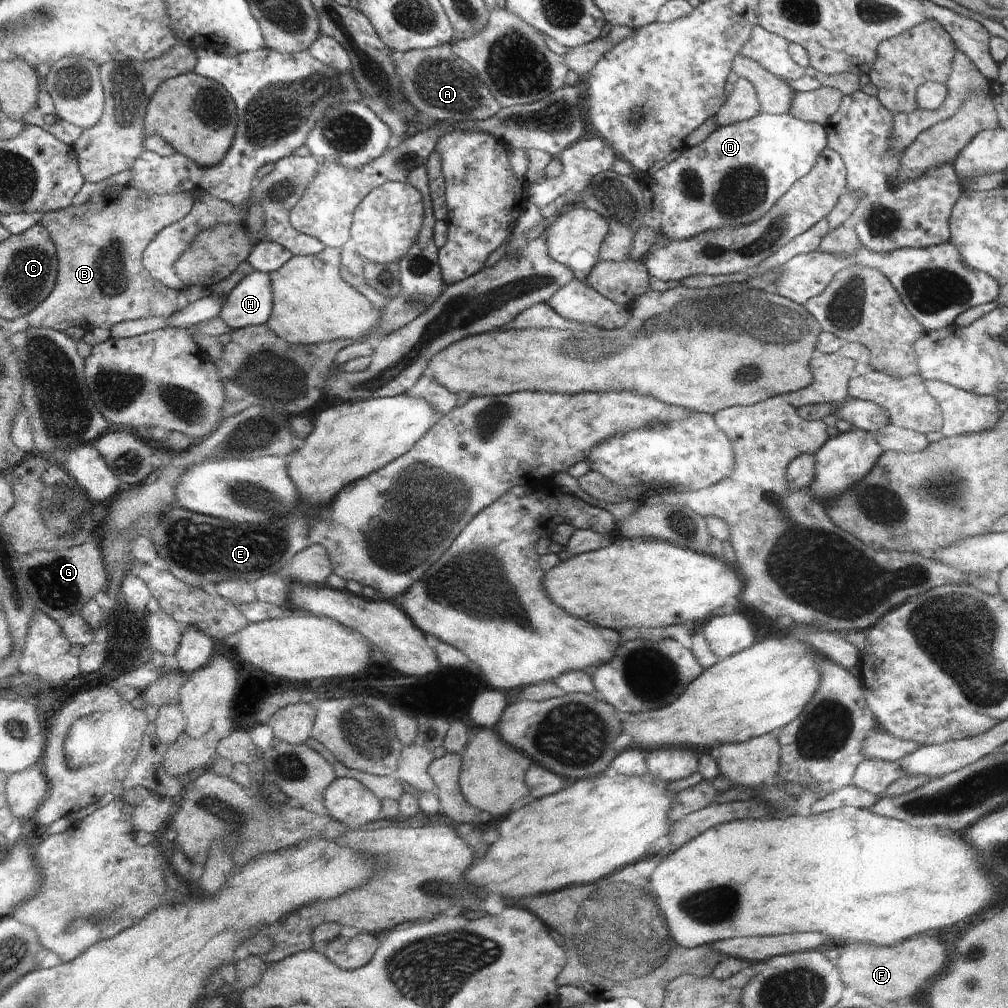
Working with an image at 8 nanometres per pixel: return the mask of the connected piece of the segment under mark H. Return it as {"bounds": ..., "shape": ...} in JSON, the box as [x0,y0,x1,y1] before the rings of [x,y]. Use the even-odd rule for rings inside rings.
{"bounds":[219,271,273,329],"shape":[[[254,271],[234,286],[221,306],[219,317],[232,329],[266,325],[273,311],[270,275]]]}

